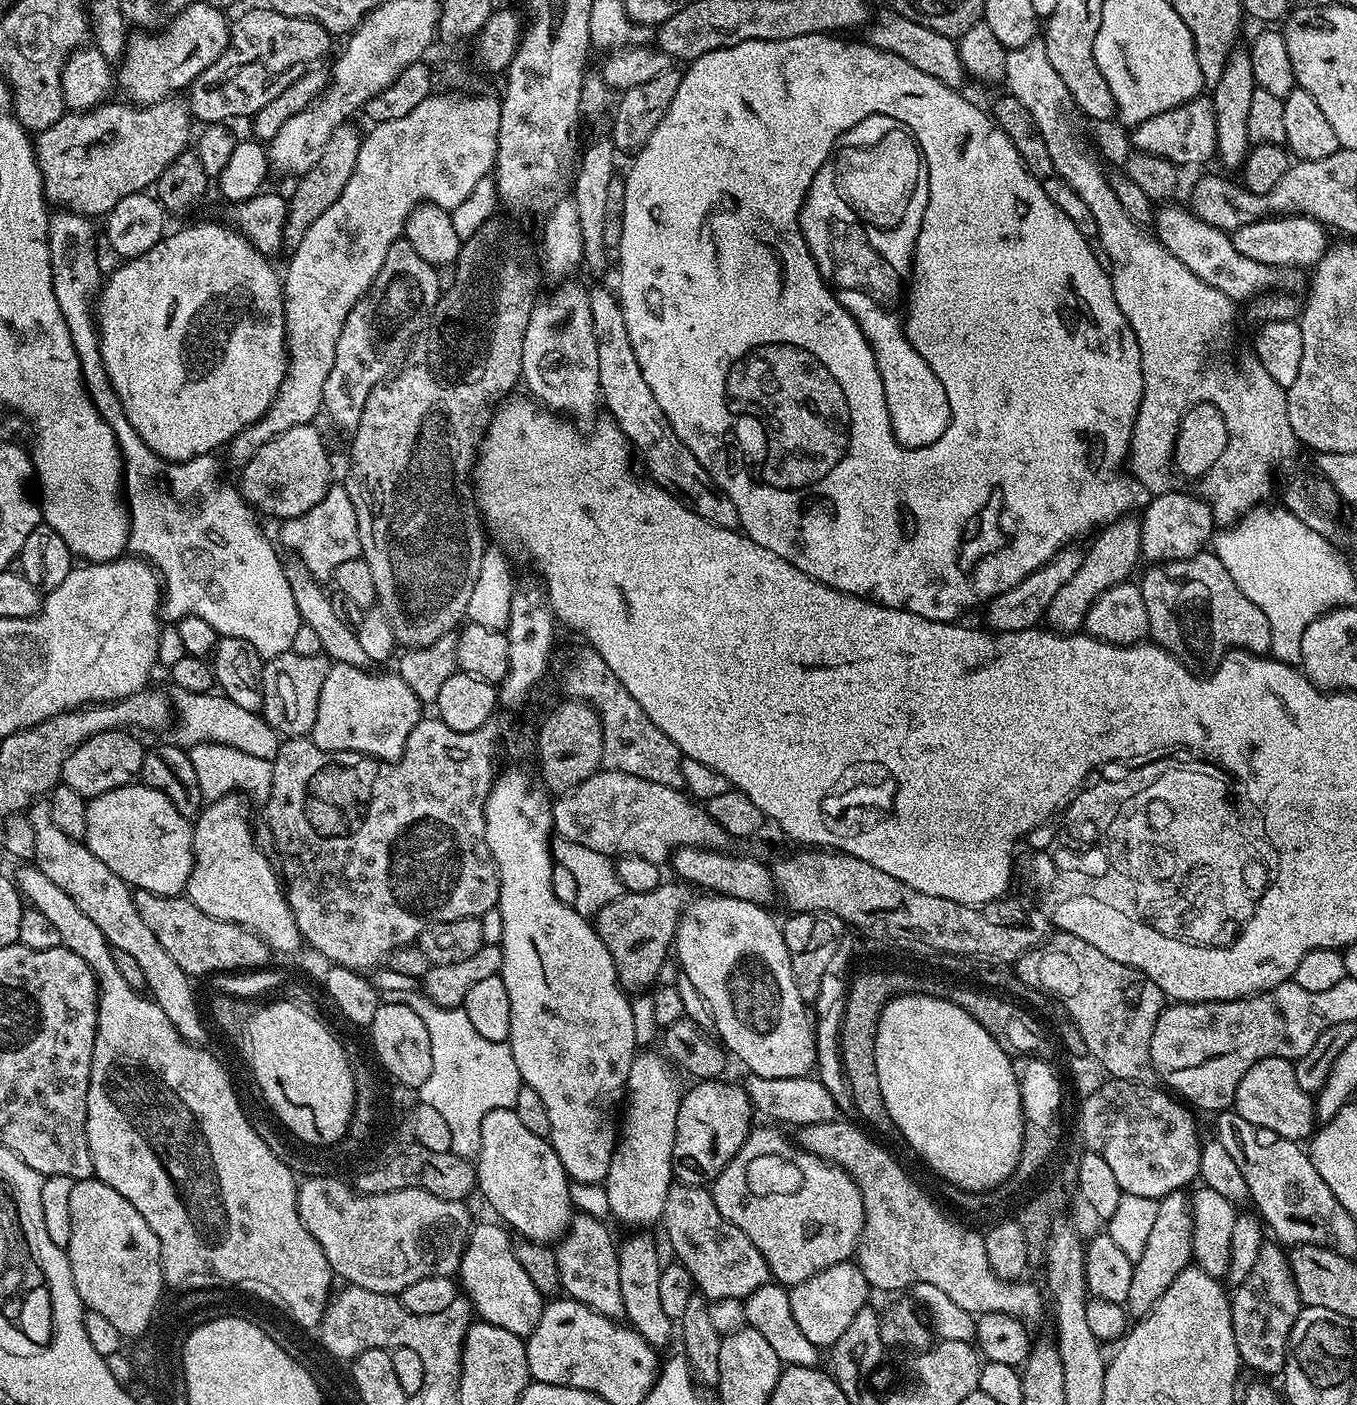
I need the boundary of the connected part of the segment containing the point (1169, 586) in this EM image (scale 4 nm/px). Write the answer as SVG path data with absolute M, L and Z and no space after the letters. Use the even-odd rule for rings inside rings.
M1211 551L1185 560L1156 562L1149 568L1152 569L1139 586L1150 618L1151 639L1187 668L1207 669L1233 650L1270 653L1270 622L1266 622L1266 614L1234 586L1234 578Z

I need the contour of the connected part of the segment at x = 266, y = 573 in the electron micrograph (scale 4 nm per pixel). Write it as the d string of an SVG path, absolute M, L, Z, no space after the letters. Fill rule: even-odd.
M55 209L48 218L48 245L54 278L54 296L58 301L62 318L66 321L70 340L74 342L74 350L78 354L84 388L94 402L98 414L110 426L110 430L114 430L120 447L120 459L124 461L122 488L126 493L127 507L130 509L127 551L137 552L132 554L147 558L162 577L162 616L165 621L175 622L183 616L197 616L205 622L210 622L210 626L214 626L220 636L242 638L250 646L254 646L254 650L261 658L271 658L287 652L291 649L294 634L302 621L298 614L298 606L294 606L294 594L290 590L285 565L280 565L280 556L276 553L277 545L272 545L264 537L264 532L256 521L257 513L233 485L232 489L228 484L220 484L219 478L216 477L220 468L216 465L215 455L195 456L192 460L172 462L166 466L163 457L156 454L138 436L138 430L134 430L134 426L130 426L126 410L122 410L122 402L102 362L99 327L96 325L96 305L102 287L102 277L96 263L95 246L98 236L92 224L93 221L89 217L78 212Z

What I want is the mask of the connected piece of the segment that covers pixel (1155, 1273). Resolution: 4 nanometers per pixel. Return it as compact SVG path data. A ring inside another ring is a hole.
M1183 1191L1166 1194L1158 1200L1158 1214L1154 1218L1154 1226L1146 1237L1146 1250L1142 1250L1142 1258L1132 1265L1134 1278L1130 1278L1130 1294L1126 1311L1129 1317L1139 1318L1146 1315L1170 1290L1170 1282L1182 1274L1193 1263L1192 1239L1194 1238L1194 1218L1192 1217L1192 1201L1184 1197Z

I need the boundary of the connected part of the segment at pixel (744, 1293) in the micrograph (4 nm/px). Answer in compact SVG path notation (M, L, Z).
M673 1183L666 1194L663 1224L668 1244L676 1255L673 1257L684 1265L684 1269L692 1275L692 1283L699 1295L709 1302L726 1298L744 1300L754 1294L754 1290L769 1283L770 1273L758 1246L754 1246L754 1242L750 1242L738 1226L724 1221L707 1187Z

